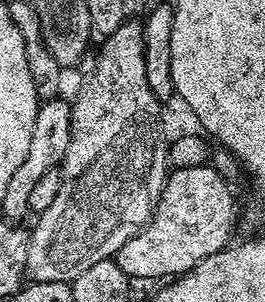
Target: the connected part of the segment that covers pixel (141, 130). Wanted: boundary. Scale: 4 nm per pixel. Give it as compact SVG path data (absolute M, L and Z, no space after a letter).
M127 19L123 21L121 27L115 33L109 34L102 45L102 50L98 53L98 58L94 61L94 70L86 77L86 82L78 89L78 94L72 97L70 107L70 118L72 119L72 131L70 132L70 142L68 151L64 155L60 166L62 182L60 183L60 192L56 199L48 207L48 211L37 214L34 230L31 228L28 233L28 259L26 260L25 276L31 282L36 281L65 281L67 283L74 281L76 275L83 271L88 271L95 263L111 260L150 221L150 216L154 213L154 208L158 206L158 200L162 194L162 189L166 186L168 176L168 137L162 134L162 109L160 98L148 87L148 71L144 71L144 31L143 26Z

